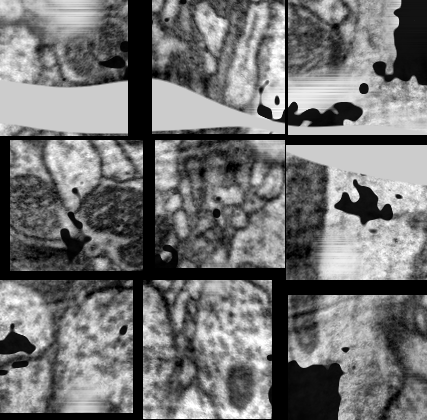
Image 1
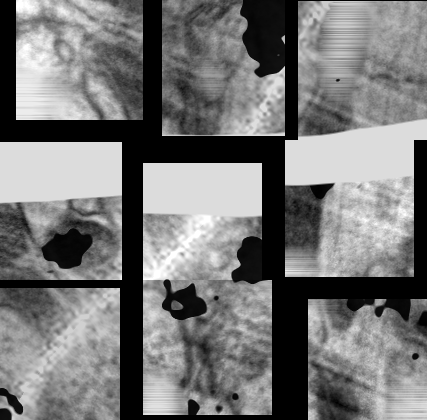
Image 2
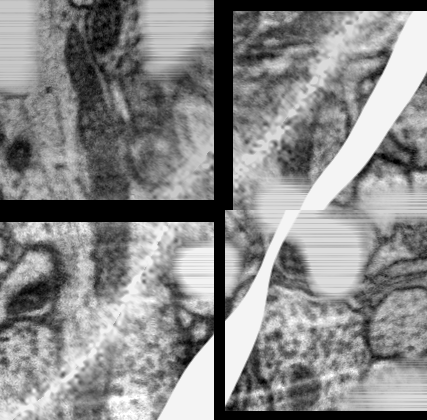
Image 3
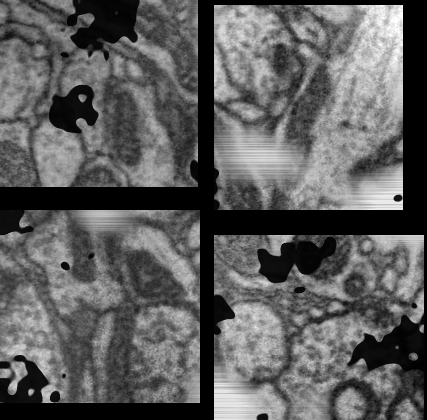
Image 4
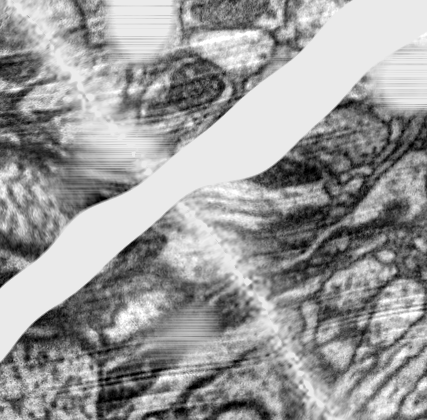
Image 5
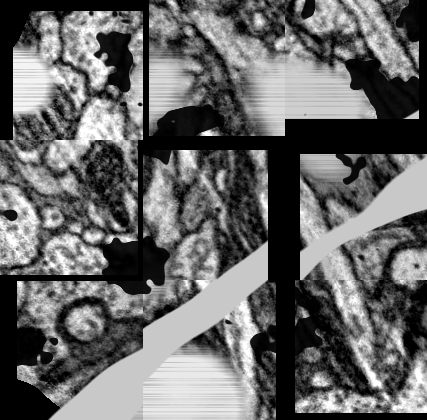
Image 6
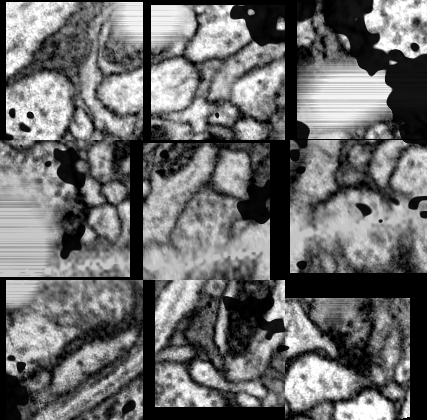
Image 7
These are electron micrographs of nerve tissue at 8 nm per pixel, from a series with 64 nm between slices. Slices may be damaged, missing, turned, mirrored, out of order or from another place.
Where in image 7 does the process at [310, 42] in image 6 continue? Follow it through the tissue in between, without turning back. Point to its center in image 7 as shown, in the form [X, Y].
[384, 156]

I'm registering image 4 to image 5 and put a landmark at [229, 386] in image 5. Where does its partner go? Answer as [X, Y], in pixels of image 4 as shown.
[335, 199]

